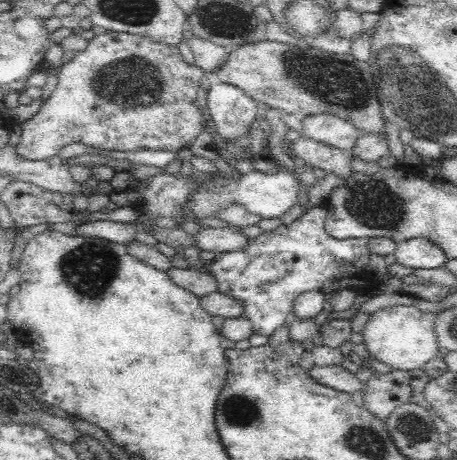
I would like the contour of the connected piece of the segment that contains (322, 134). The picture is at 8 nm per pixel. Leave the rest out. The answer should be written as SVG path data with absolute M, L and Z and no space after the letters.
M332 113L301 116L303 137L316 139L346 152L355 147L361 131L348 119Z

